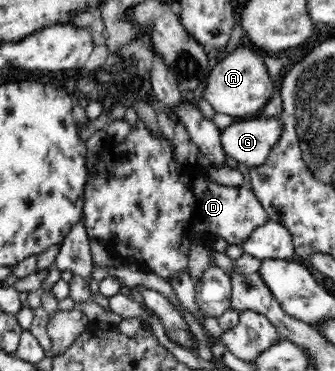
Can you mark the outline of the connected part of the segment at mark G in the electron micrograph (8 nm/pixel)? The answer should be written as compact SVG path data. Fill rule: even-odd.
M275 117L235 119L220 131L221 147L228 158L247 169L263 166L271 146L279 139L280 123Z

